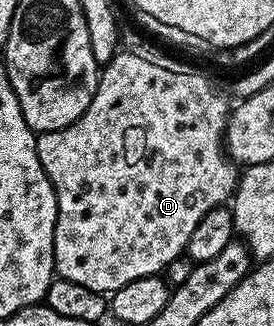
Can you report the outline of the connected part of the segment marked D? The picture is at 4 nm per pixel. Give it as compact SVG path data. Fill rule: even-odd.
M119 49L102 68L99 85L95 88L95 96L89 109L85 109L85 113L81 113L81 117L68 127L56 131L40 131L36 134L37 157L41 161L41 169L45 169L53 185L57 201L55 269L58 278L77 281L77 285L85 285L85 289L104 293L114 292L129 285L129 281L166 272L169 261L186 252L189 236L193 234L193 229L197 229L201 217L205 217L209 209L224 206L234 196L235 186L239 183L240 168L231 162L223 146L223 135L227 132L229 114L228 96L224 95L205 76L198 75L195 71L174 71L170 65L153 65L153 61L145 61L145 57L137 57L137 53Z

